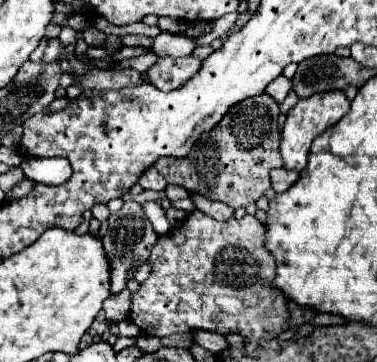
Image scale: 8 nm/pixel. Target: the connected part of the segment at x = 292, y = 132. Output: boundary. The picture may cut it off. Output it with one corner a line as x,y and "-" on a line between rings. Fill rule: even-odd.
327,91
325,95
311,95
307,99
299,99
297,105
287,113
279,153
283,157
283,165
293,171
303,171
307,165
307,155
313,139
333,127
345,113
349,111
349,99
343,91

